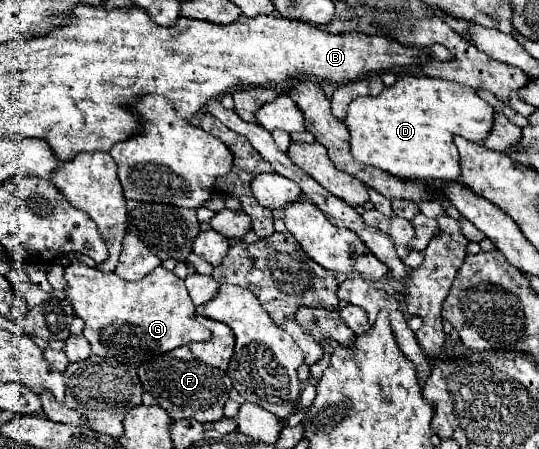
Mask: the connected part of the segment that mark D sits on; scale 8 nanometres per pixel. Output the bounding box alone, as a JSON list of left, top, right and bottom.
[346,76,494,180]

